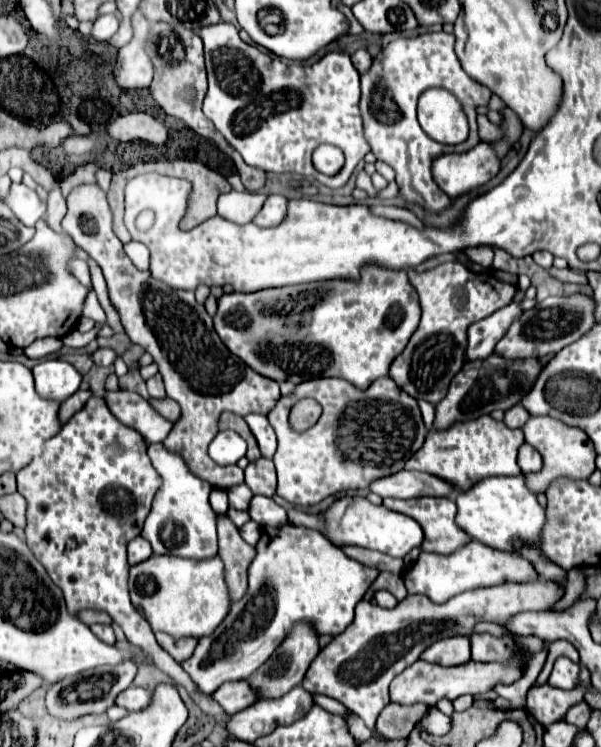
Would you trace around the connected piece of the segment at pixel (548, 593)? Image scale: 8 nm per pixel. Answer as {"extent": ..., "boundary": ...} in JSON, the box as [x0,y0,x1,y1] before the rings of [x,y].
{"extent":[303,581,561,731],"boundary":[[[555,581],[503,583],[495,587],[473,589],[441,605],[433,603],[425,595],[407,595],[393,609],[383,609],[363,599],[355,607],[353,625],[349,625],[345,633],[333,637],[309,665],[303,679],[303,689],[341,701],[345,707],[357,713],[371,731],[375,731],[375,719],[389,703],[389,683],[395,675],[415,663],[429,645],[441,637],[471,635],[473,627],[481,621],[501,625],[501,621],[509,621],[509,617],[523,611],[553,609],[553,601],[559,599],[561,585]]]}

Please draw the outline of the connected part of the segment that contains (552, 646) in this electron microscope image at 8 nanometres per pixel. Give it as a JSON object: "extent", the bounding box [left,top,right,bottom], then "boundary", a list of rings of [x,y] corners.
{"extent":[545,641,579,667],"boundary":[[[553,641],[553,643],[549,643],[549,653],[547,653],[545,665],[553,667],[553,661],[555,661],[559,655],[571,657],[571,661],[579,663],[579,653],[577,653],[577,649],[575,649],[569,641]]]}

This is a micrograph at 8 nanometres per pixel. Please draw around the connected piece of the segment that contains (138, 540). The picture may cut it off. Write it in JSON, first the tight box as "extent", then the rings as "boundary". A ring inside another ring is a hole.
{"extent":[127,537,153,565],"boundary":[[[135,537],[129,547],[127,547],[127,557],[129,557],[129,563],[135,565],[135,563],[141,563],[145,559],[149,559],[153,555],[151,551],[151,545],[149,541],[145,541],[143,537]]]}

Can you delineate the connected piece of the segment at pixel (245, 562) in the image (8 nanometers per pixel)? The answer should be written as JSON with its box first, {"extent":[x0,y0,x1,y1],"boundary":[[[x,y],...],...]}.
{"extent":[217,513,257,601],"boundary":[[[227,513],[217,515],[219,533],[219,557],[225,565],[225,585],[229,589],[229,599],[237,601],[247,593],[247,569],[257,555],[255,547],[243,541],[235,523]]]}

